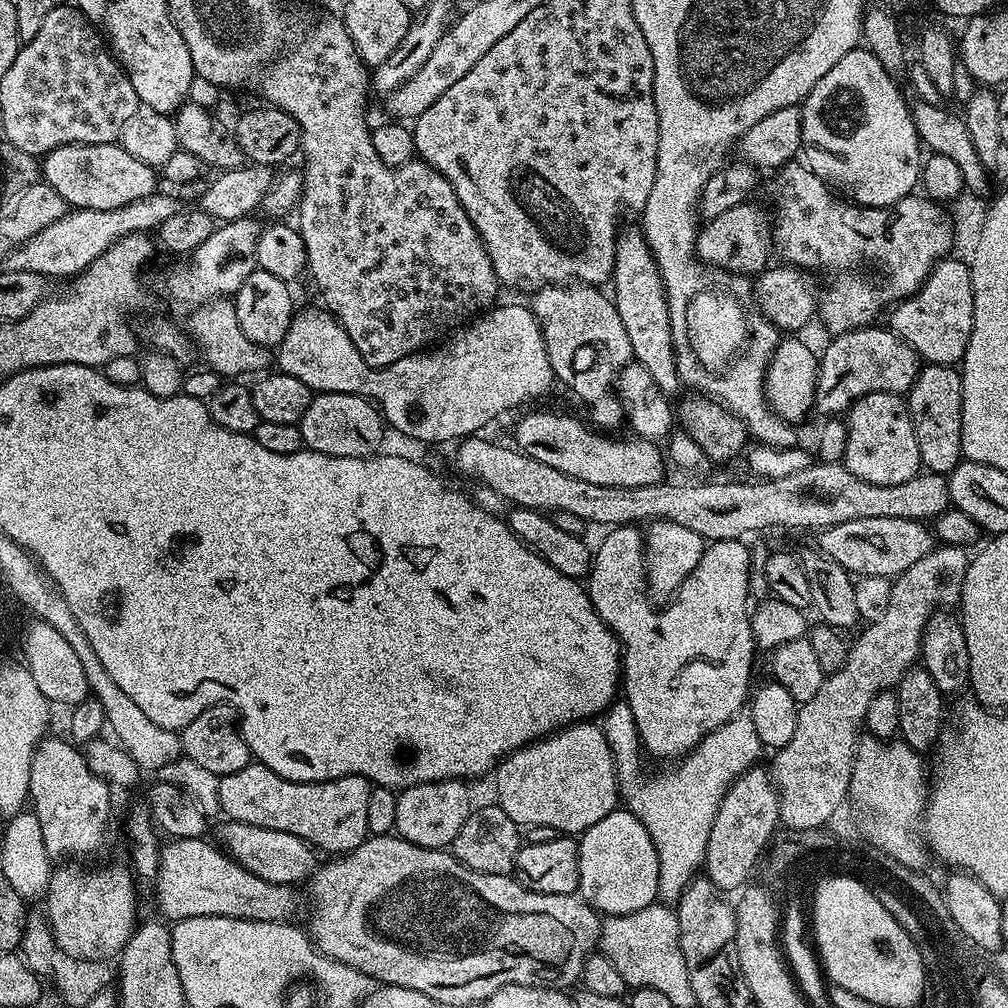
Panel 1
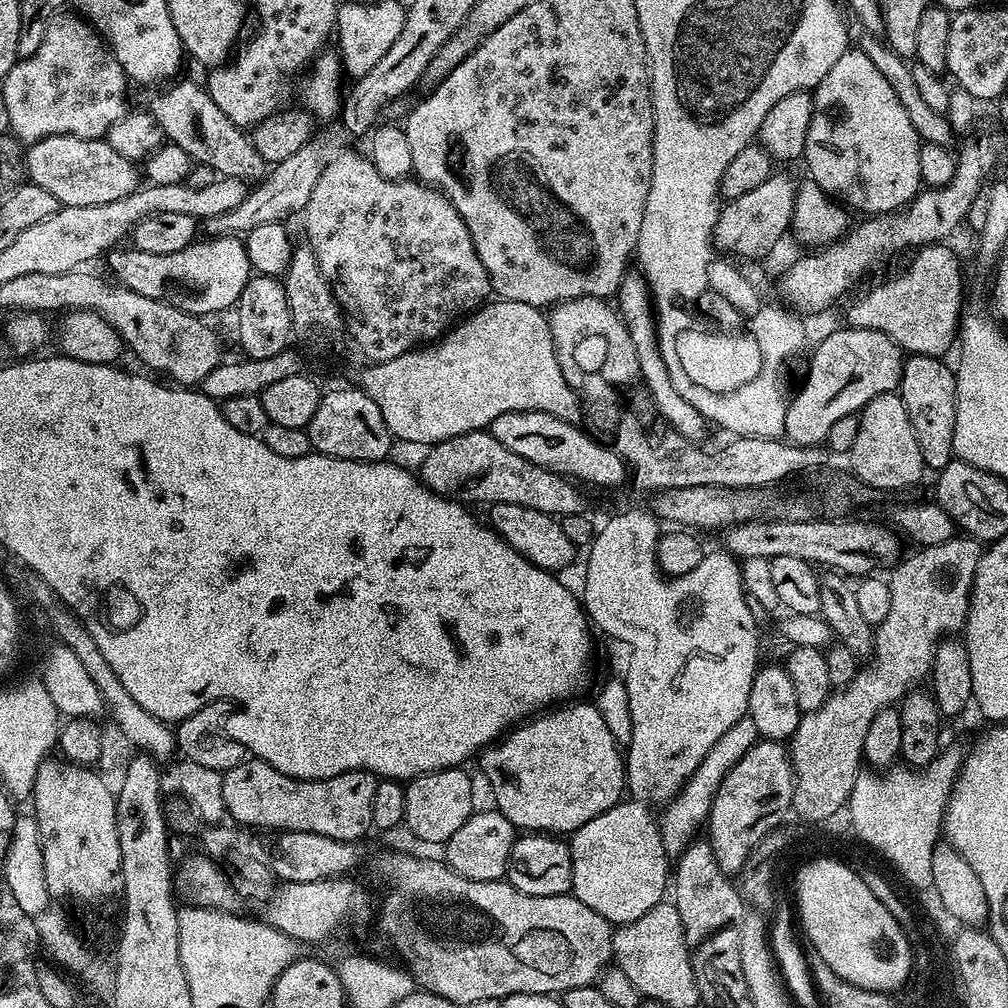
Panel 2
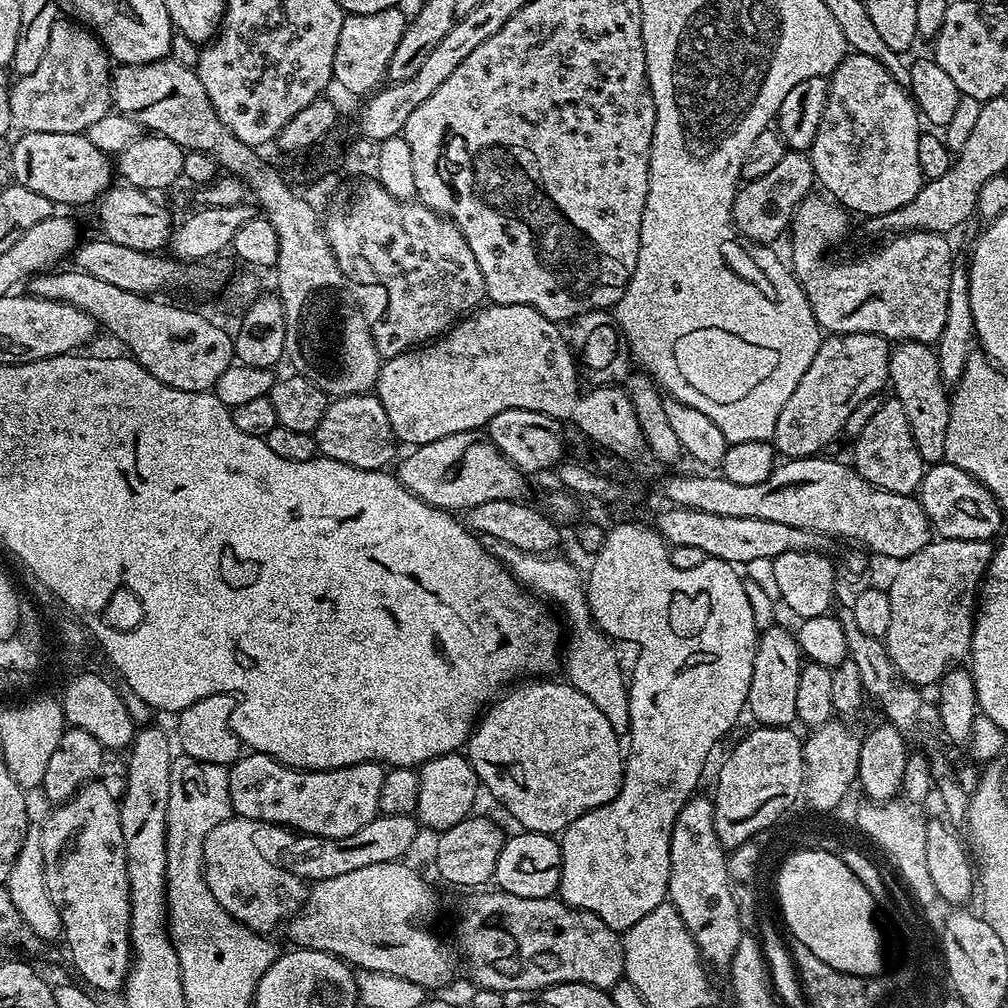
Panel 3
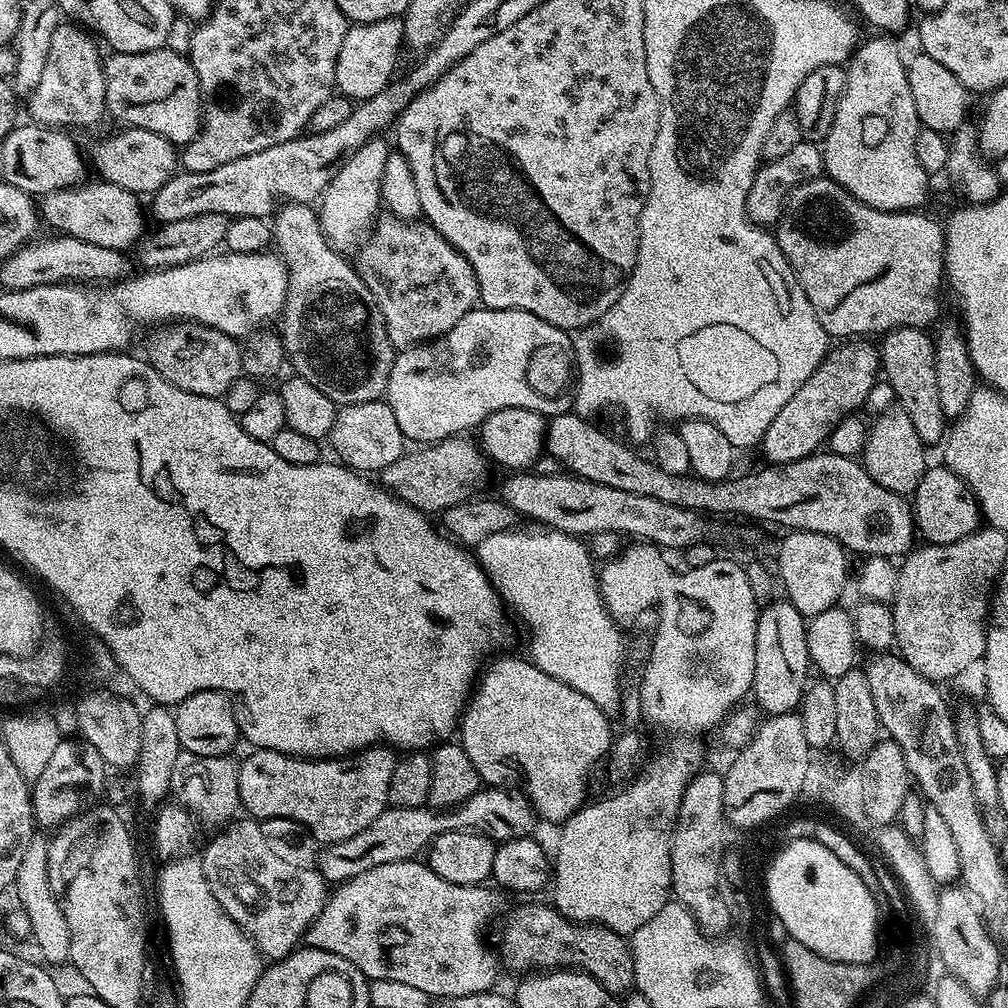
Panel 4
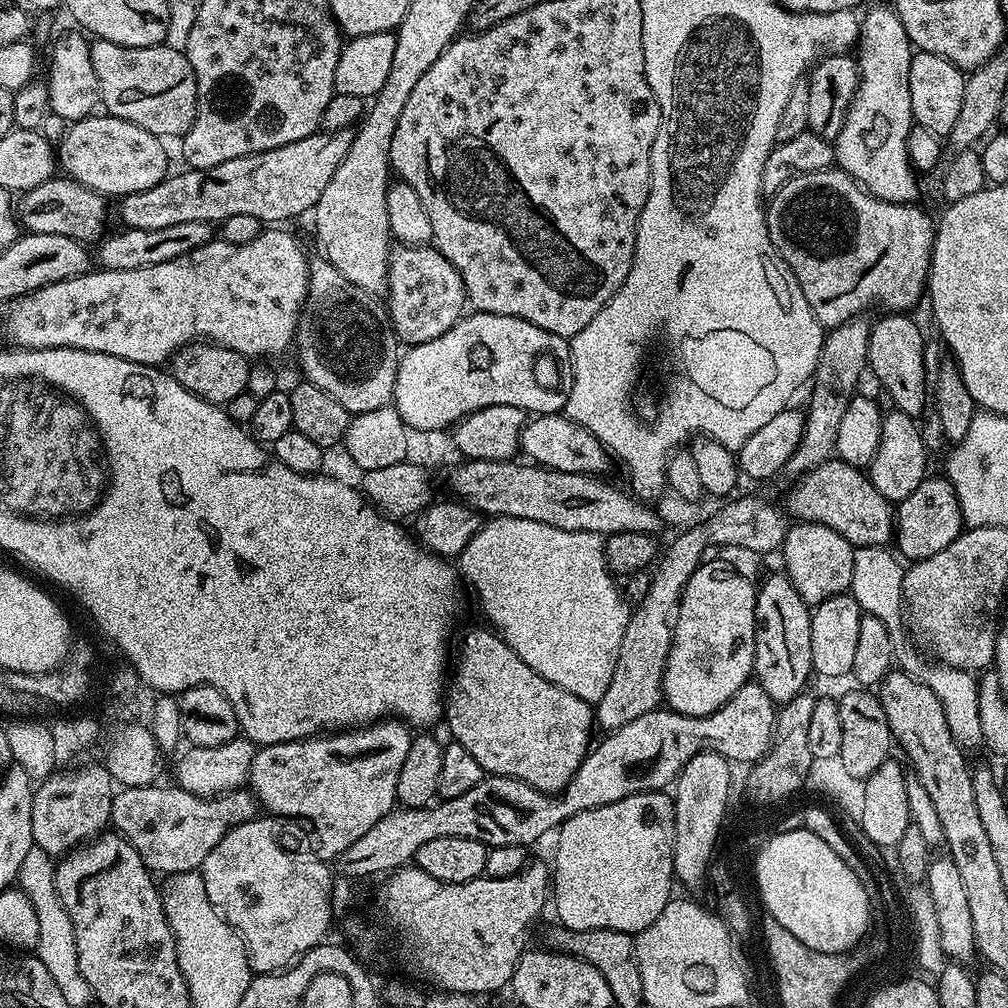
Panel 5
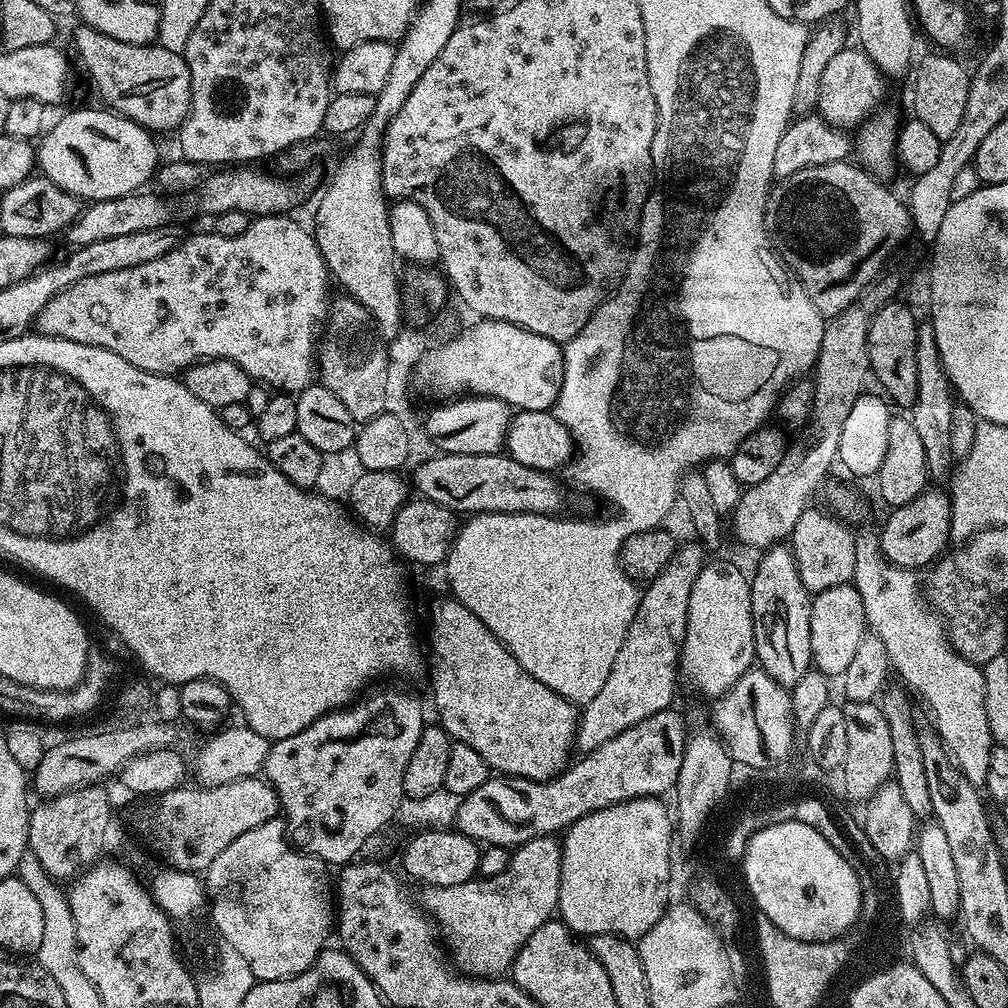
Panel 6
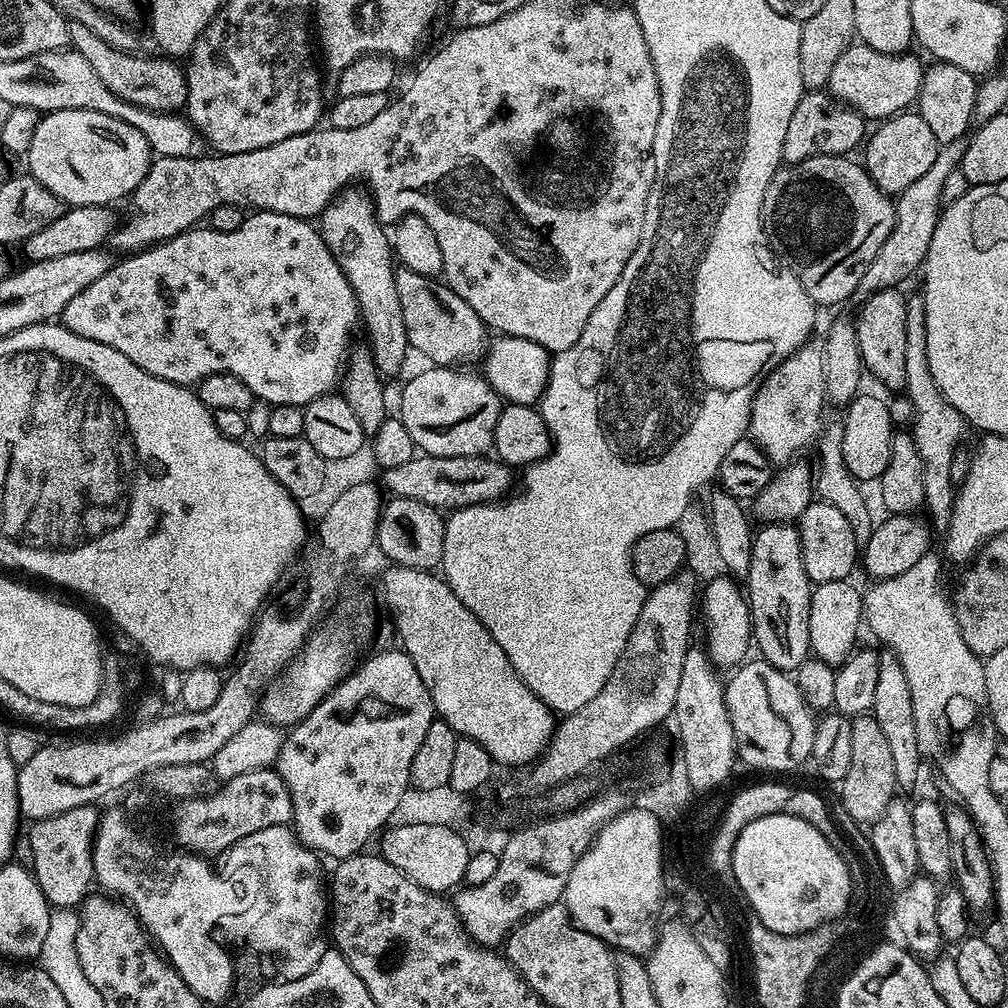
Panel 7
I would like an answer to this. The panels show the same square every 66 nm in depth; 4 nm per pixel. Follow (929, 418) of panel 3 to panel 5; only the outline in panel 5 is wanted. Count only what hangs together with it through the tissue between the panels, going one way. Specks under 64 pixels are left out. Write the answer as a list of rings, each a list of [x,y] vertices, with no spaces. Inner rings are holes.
[[[884,314],[880,321],[872,324],[872,333],[868,343],[867,367],[870,372],[876,375],[877,385],[881,389],[888,391],[893,399],[895,407],[899,411],[910,414],[913,418],[920,418],[924,412],[924,407],[930,404],[930,372],[924,365],[924,336],[920,333],[920,328],[911,320],[908,314]]]

